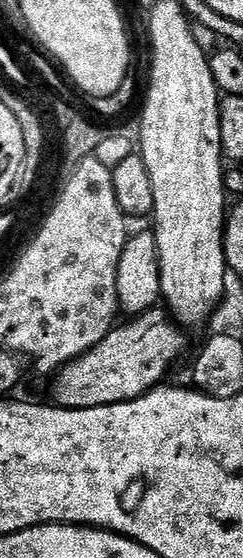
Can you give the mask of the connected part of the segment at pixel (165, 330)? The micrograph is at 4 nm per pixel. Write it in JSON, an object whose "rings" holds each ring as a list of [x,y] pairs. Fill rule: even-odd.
{"rings":[[[157,306],[146,310],[141,316],[131,317],[127,322],[117,323],[113,327],[110,334],[106,334],[106,338],[102,338],[102,342],[98,342],[98,346],[94,346],[86,354],[82,354],[77,360],[71,360],[68,364],[64,365],[59,372],[55,373],[54,381],[56,385],[53,386],[52,392],[56,395],[55,403],[61,408],[97,408],[98,406],[110,406],[111,404],[121,404],[122,402],[130,402],[131,400],[137,400],[139,396],[144,396],[146,393],[152,391],[153,388],[157,387],[161,383],[160,380],[168,371],[172,368],[172,363],[179,358],[184,352],[184,336],[185,333],[182,331],[181,325],[177,324],[172,319],[171,315],[163,307]]]}

